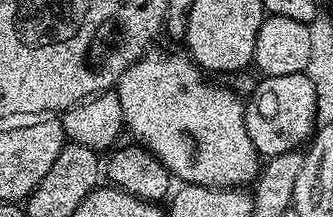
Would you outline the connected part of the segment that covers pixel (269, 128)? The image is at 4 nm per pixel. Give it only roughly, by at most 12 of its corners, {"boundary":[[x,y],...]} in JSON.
{"boundary":[[307,73],[261,77],[244,107],[261,156],[300,150],[317,129]]}

